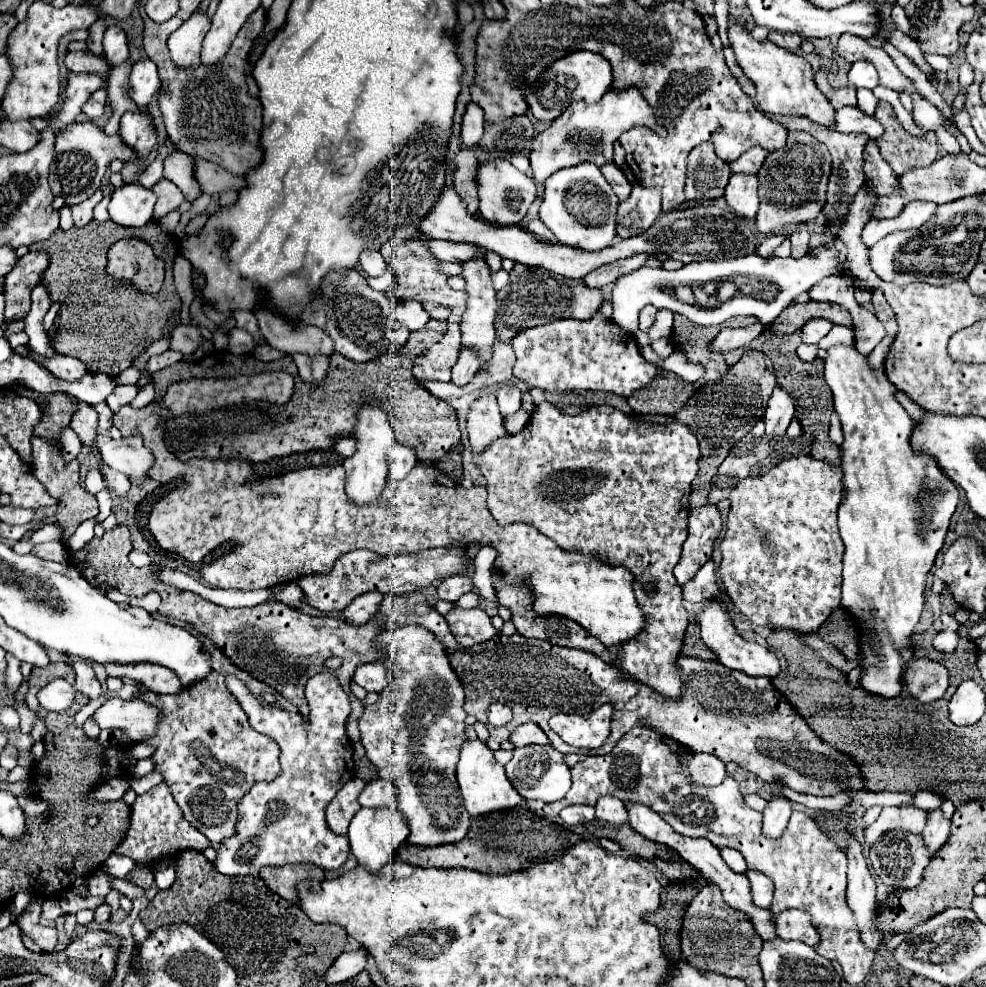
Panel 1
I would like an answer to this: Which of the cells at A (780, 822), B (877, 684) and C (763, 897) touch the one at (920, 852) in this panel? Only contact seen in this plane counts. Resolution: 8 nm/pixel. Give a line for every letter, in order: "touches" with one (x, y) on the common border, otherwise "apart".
A: apart
B: apart
C: apart

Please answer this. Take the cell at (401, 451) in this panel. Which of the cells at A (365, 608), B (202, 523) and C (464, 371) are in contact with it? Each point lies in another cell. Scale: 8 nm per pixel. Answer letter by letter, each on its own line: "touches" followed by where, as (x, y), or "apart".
A: apart
B: touches (402, 478)
C: apart

